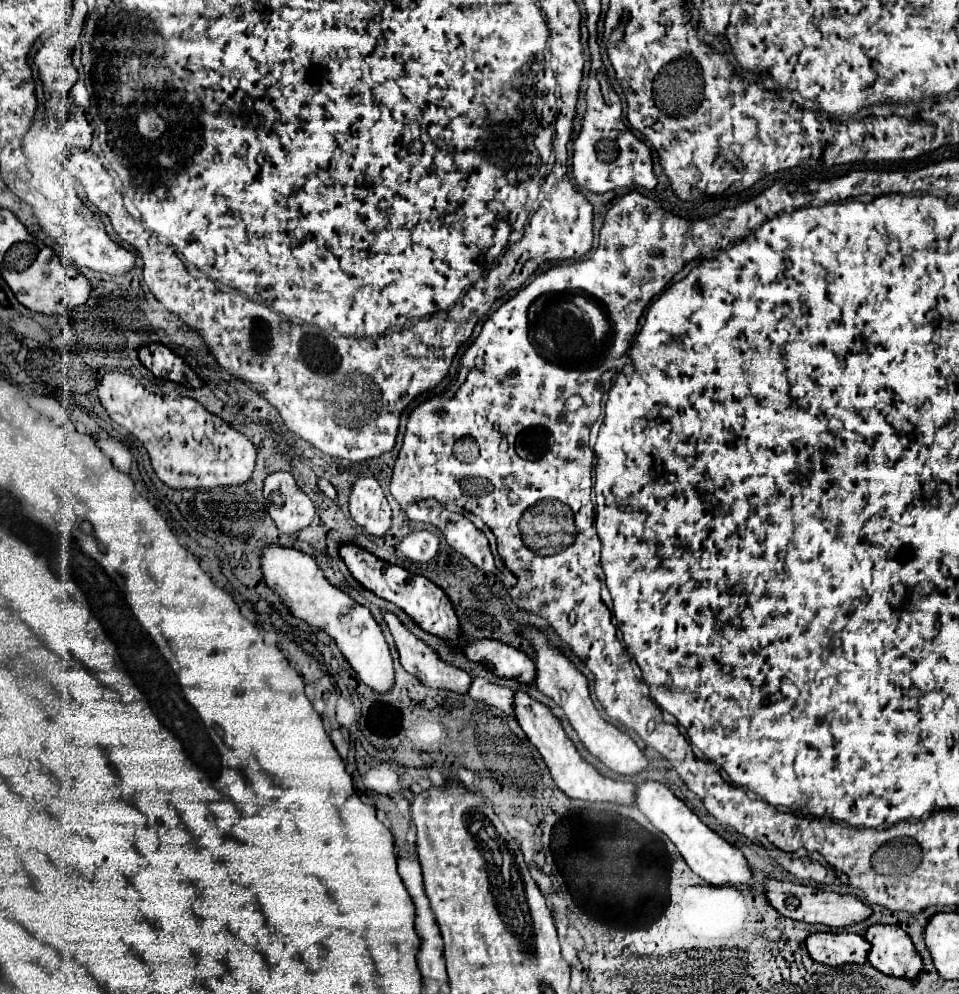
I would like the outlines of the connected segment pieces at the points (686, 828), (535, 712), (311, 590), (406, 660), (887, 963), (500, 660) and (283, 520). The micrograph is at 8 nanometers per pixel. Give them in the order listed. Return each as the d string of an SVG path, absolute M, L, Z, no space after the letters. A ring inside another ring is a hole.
M643 782L637 784L637 808L653 822L653 826L663 832L679 850L687 866L705 882L713 886L731 884L735 888L749 888L753 890L753 872L745 856L739 848L729 844L725 838L715 834L709 826L705 826L681 800L673 796L673 792L659 782Z
M517 692L515 694L515 716L517 716L517 722L523 728L525 736L529 738L529 742L543 756L543 760L545 760L545 764L547 764L547 768L551 772L553 782L557 784L557 788L563 794L567 794L569 798L587 800L587 802L613 802L613 804L623 804L623 806L633 806L635 804L635 788L633 788L633 784L605 778L591 764L587 764L579 756L579 752L575 750L573 742L567 738L561 722L551 714L551 710L547 706L543 706L537 700L533 700L525 692Z
M267 546L263 550L261 562L267 586L281 598L281 602L295 618L307 622L317 630L323 630L333 638L339 652L345 656L345 660L365 686L369 686L377 694L387 694L393 690L395 670L389 646L381 632L381 626L375 622L375 618L365 606L359 606L341 588L329 584L319 570L315 558L303 554L301 550L285 546Z
M385 612L385 622L393 634L393 640L395 640L395 646L397 646L397 652L399 652L399 658L401 658L401 666L413 674L417 680L421 680L421 684L425 684L427 688L441 688L441 690L451 690L451 692L457 692L457 694L467 694L469 686L471 686L471 676L455 666L449 666L445 662L439 660L439 656L425 644L421 642L417 636L413 636L399 620L397 616L393 616L391 612Z
M875 924L867 930L865 938L871 944L869 962L879 972L897 978L915 978L923 970L923 958L909 934L899 926Z
M497 640L467 642L465 656L475 664L487 666L493 674L501 678L515 678L521 684L535 682L537 668L533 660L503 642L497 642Z
M273 472L263 486L265 506L275 526L285 534L297 534L307 528L315 516L315 506L305 496L289 472Z

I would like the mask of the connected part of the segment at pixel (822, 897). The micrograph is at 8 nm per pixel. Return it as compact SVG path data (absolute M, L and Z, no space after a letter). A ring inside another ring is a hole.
M767 878L765 886L767 886L767 900L771 902L771 906L779 914L793 918L793 920L801 920L801 922L809 922L809 924L825 924L825 926L833 926L833 928L845 928L849 924L863 922L873 914L873 910L865 902L861 902L859 898L855 898L851 894L819 890L813 886L799 886L793 882L781 882L781 880L773 880L773 878Z

